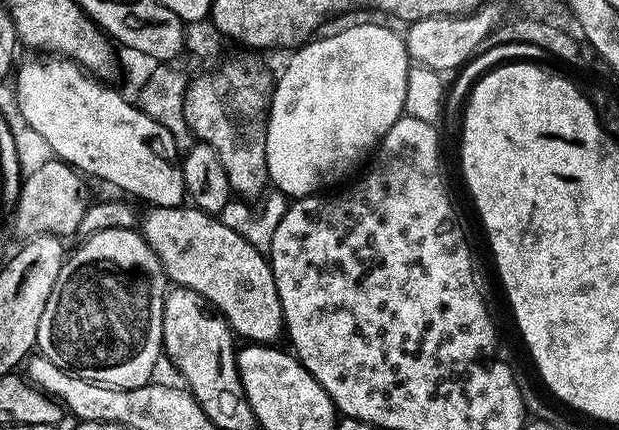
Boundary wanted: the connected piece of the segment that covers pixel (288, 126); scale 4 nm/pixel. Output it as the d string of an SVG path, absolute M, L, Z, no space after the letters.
M363 22L360 26L347 26L344 30L337 31L332 38L318 38L308 41L292 53L295 55L288 60L283 75L277 78L274 83L271 96L271 114L267 117L267 176L270 185L274 189L280 190L282 194L287 195L288 199L291 200L318 195L320 192L331 188L326 188L326 186L341 181L350 170L357 169L359 161L363 157L366 159L378 147L379 141L385 136L385 132L389 132L389 128L393 128L395 121L404 117L405 114L403 106L406 98L409 59L407 56L407 43L400 35L398 38L387 26L378 26L375 22Z

